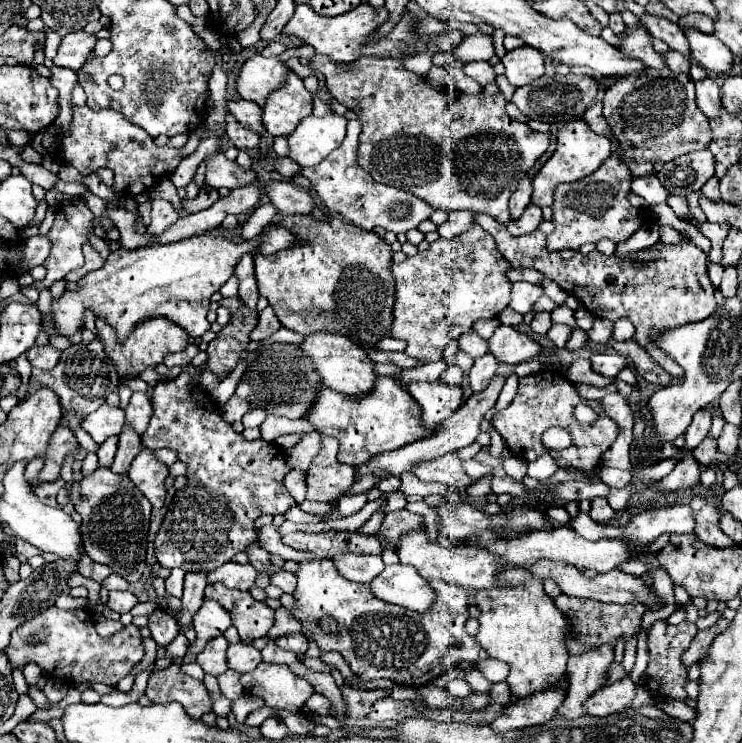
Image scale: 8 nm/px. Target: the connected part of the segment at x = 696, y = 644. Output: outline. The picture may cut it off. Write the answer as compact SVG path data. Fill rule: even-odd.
M709 627L709 629L703 629L703 631L699 631L697 635L695 635L695 639L691 641L691 647L683 653L683 665L685 667L691 667L693 663L697 663L703 655L705 655L705 651L707 651L707 647L711 645L711 641L715 639L715 627Z

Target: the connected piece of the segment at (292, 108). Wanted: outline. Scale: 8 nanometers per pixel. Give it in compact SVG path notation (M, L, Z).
M293 71L287 73L283 89L275 89L267 97L267 105L263 107L263 121L267 133L289 137L295 127L311 115L313 111L313 93L305 89L303 79Z

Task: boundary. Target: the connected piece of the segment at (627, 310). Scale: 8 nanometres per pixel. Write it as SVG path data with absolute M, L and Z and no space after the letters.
M479 213L475 223L493 235L499 253L511 263L511 267L537 269L547 279L553 279L565 293L575 295L599 319L617 321L621 317L629 317L629 321L635 325L633 341L639 341L653 361L659 363L673 379L683 379L683 369L675 365L671 357L663 355L653 343L649 343L649 331L657 327L669 329L685 325L687 321L703 321L717 309L715 289L707 277L707 255L695 243L691 243L689 237L685 237L679 245L657 243L653 249L659 251L659 261L637 269L629 259L617 259L615 255L605 257L599 251L589 255L579 251L547 251L545 235L541 231L513 237L491 215Z

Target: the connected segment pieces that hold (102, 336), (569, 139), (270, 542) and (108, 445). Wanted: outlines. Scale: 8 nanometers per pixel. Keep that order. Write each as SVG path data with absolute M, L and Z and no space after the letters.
M155 317L155 319L147 319L143 321L141 325L135 327L135 331L127 337L125 343L117 343L115 341L115 331L105 323L105 319L97 319L97 337L99 341L103 343L105 347L105 353L109 355L109 359L115 363L117 367L117 373L121 377L121 383L127 381L129 373L143 373L145 369L155 369L157 365L163 363L165 355L167 353L175 353L175 351L181 351L183 347L187 347L187 341L189 337L185 335L185 331L177 325L173 325L169 319L165 317Z
M583 119L577 121L569 121L565 127L561 127L559 137L557 137L557 151L553 153L553 157L543 165L543 169L537 173L537 177L533 179L533 195L531 195L531 203L537 207L547 207L553 205L553 193L555 187L559 183L571 183L571 181L579 181L587 175L591 175L593 171L597 171L601 167L601 163L611 155L611 141L607 137L601 137L597 133L593 133L587 123Z
M265 525L261 531L259 531L259 543L261 547L265 547L269 553L275 553L275 555L281 555L285 561L293 559L297 563L301 561L307 561L307 559L315 559L311 553L299 553L295 549L289 549L287 545L281 543L281 535L279 535L279 529L275 525Z
M109 437L101 447L99 447L99 467L111 467L113 459L115 459L115 451L117 451L117 443L119 439L117 437Z

